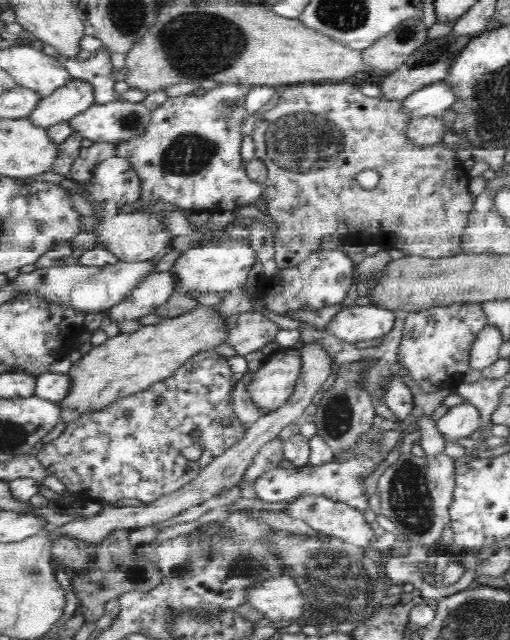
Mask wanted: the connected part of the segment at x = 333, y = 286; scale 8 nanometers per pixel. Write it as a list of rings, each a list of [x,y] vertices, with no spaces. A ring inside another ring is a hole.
[[[252,219],[246,223],[249,230],[248,239],[256,249],[258,258],[263,264],[261,275],[269,281],[269,293],[265,295],[265,303],[270,311],[282,314],[288,310],[321,310],[322,308],[341,304],[350,295],[353,284],[355,264],[347,255],[347,251],[334,249],[317,250],[307,256],[299,266],[281,271],[274,260],[274,235],[263,221]]]

